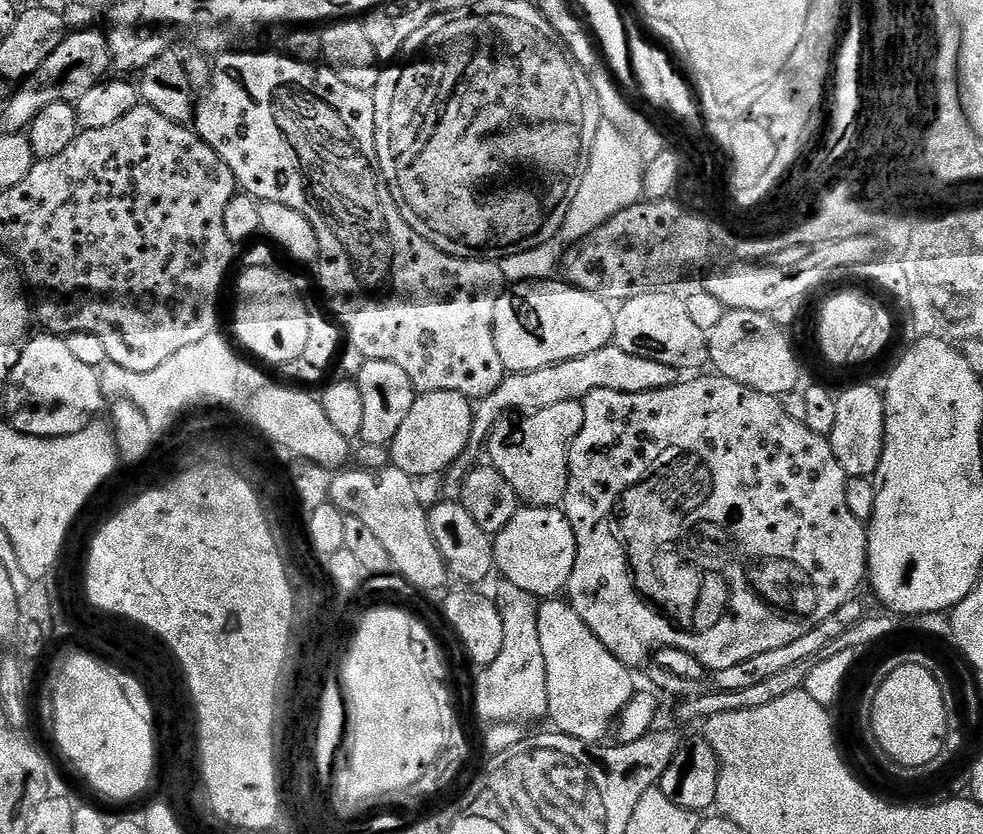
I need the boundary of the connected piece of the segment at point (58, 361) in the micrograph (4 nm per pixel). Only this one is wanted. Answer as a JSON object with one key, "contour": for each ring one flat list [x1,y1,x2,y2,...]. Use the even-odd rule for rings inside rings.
{"contour":[[51,334,33,335,24,345,22,354,14,366,8,379,7,388,3,389,4,412,6,422,14,430,34,438,62,438,70,434,78,434,78,430,86,430,97,419,100,407,106,404,100,385,99,371,85,366,77,356,70,351,67,339]]}

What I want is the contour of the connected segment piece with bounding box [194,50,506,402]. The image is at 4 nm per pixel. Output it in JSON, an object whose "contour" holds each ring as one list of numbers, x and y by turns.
{"contour":[[233,50,215,57,212,66,212,81,208,91,199,97,194,117,194,131,203,138,211,148,230,166,237,185,255,200,269,204,278,202,282,206,290,206,290,210,298,210,310,226,314,226,314,234,318,236,320,247,320,284,326,295,332,299,331,315,338,321,339,327,346,333,346,340,353,344,364,360,381,360,394,362,401,370,406,370,410,382,417,393,453,392,462,394,466,399,479,402,486,399,494,390,498,390,504,381,506,369,502,357,498,354,498,346,494,342,494,310,498,310,498,298,506,291,506,281,499,263,495,260,459,260,456,256,438,250,422,234,418,234,402,218,384,176,380,173,380,163,376,153,376,123,374,122,374,98,372,92,354,90,354,86,346,86,338,74,319,63,303,64,287,54,275,56,265,50]]}

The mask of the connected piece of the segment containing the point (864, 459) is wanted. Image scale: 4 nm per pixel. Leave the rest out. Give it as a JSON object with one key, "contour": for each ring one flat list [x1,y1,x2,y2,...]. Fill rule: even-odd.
{"contour":[[856,384,836,396,838,406,834,430,827,436,834,450,834,458,846,470,849,478,854,476,875,477,878,462,882,462,884,431,886,430,886,406,884,393,872,384]]}

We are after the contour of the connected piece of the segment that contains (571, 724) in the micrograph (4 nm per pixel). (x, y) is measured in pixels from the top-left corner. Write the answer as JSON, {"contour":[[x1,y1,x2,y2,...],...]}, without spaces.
{"contour":[[550,598,540,604,538,614,538,636,544,654,547,674,547,717,557,731,566,736,578,738,588,743,601,743,603,737,611,733,620,712,629,704,636,693,633,673,620,659,614,658,602,642,567,601]]}

